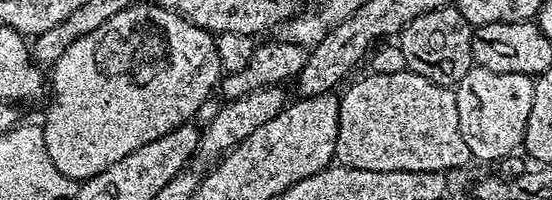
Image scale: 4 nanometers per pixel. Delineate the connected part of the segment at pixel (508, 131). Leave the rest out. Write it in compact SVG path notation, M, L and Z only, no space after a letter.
M477 67L456 84L458 127L462 127L462 139L466 139L466 147L477 162L497 163L523 146L535 86L535 80L526 74L499 74Z

